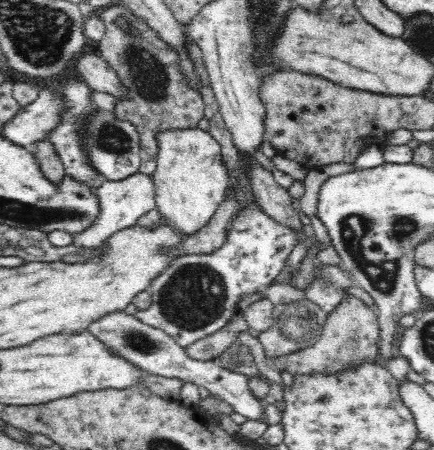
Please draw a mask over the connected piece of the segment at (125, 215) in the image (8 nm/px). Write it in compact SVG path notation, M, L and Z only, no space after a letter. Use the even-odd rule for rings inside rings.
M140 172L123 180L113 182L106 180L100 187L95 189L95 193L100 206L98 217L84 231L71 234L72 244L87 250L97 250L99 247L103 247L111 235L114 235L114 233L121 229L136 225L137 219L141 215L157 207L155 205L153 176Z

